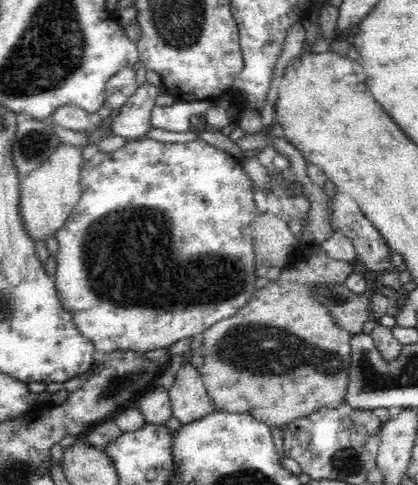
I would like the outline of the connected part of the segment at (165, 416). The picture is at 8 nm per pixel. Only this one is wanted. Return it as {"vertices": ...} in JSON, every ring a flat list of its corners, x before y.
{"vertices":[[155,384,154,388,146,391,137,405,147,424,165,425,172,417,170,395,162,385]]}

